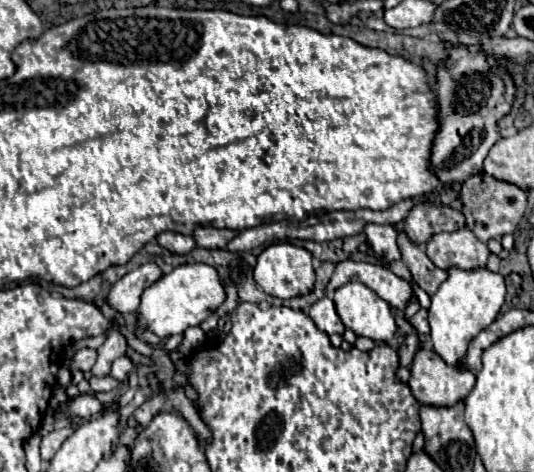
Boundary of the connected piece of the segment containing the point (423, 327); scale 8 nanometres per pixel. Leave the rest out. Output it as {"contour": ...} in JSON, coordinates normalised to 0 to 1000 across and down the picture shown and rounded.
{"contour":[[[787,653],[772,674],[764,674],[764,682],[783,699],[783,708],[801,708],[805,695],[801,695],[801,674],[798,674],[798,657]]]}

